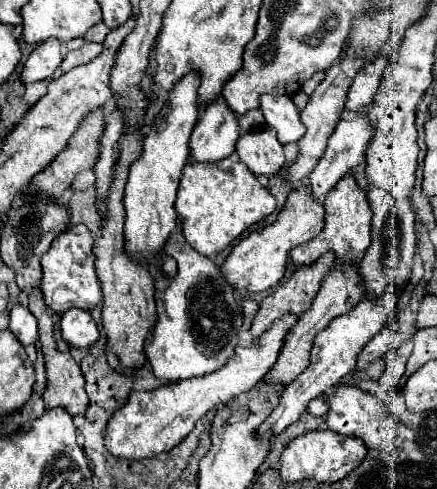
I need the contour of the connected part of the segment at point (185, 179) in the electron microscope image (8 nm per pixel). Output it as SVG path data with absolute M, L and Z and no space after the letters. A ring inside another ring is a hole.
M232 159L186 165L175 202L175 211L186 243L210 259L226 249L250 225L268 217L274 207L274 197L258 183L250 169L244 163L234 163Z

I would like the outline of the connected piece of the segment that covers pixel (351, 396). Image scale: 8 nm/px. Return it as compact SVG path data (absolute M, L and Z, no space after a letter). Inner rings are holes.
M340 383L338 387L334 387L332 393L326 395L326 405L328 405L328 413L324 419L330 431L358 437L366 443L368 449L386 449L392 445L396 437L396 423L388 413L386 405L376 395L370 395L368 391L362 391L356 385Z

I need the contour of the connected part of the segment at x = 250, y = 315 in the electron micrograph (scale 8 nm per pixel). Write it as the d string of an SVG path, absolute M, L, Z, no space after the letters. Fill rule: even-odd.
M248 297L248 299L242 301L242 307L244 307L244 327L242 329L248 329L250 323L252 323L252 319L254 319L254 315L258 313L258 303Z

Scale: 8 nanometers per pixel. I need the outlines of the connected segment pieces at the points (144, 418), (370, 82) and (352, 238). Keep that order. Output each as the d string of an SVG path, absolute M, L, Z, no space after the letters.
M284 315L278 319L264 335L260 335L260 343L252 345L248 349L236 347L236 355L220 369L204 377L184 379L174 385L164 385L154 391L134 391L128 395L128 403L112 415L106 427L106 447L114 457L120 459L146 459L146 457L158 457L160 453L166 453L174 449L202 419L208 411L218 411L220 407L226 407L234 397L254 389L262 377L272 369L276 363L276 357L282 349L284 335L292 329L296 323L296 315Z
M380 55L374 63L366 65L352 81L350 85L350 91L348 91L348 97L346 97L346 103L344 103L344 111L354 115L358 113L360 109L368 107L378 91L378 85L380 85L380 79L384 77L384 71L388 67L388 57L386 55Z
M346 175L328 193L328 197L324 201L324 209L326 209L326 217L324 217L326 223L324 223L322 233L316 239L312 239L312 241L308 241L308 243L304 243L304 245L300 245L300 247L290 251L290 259L292 259L292 263L296 267L306 267L310 263L316 263L328 251L334 251L336 263L340 263L340 265L354 265L366 253L366 249L370 247L370 241L372 241L372 237L370 237L372 211L370 211L366 195L358 189L354 177Z

